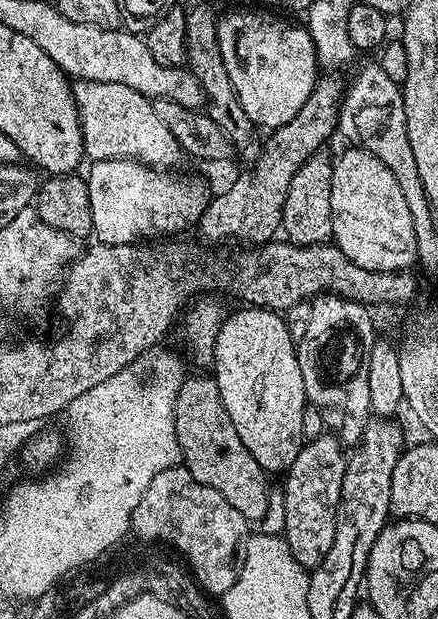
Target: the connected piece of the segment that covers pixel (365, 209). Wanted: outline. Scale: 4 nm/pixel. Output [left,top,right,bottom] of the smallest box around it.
[330,148,416,272]

